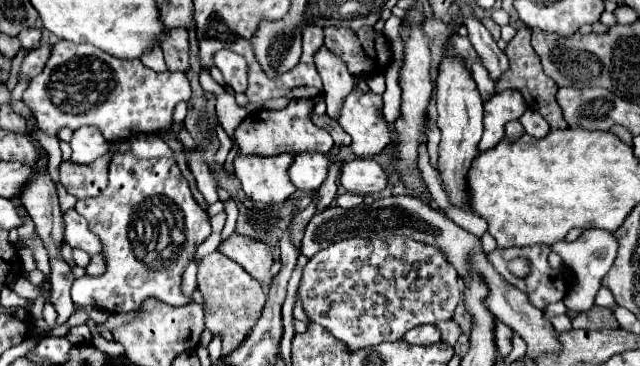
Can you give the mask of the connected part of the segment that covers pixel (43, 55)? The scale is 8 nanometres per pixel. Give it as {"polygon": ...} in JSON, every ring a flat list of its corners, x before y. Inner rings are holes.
{"polygon":[[43,43,41,47,29,51,23,59,23,65,21,65,21,77,27,75,27,77,35,77,39,71,43,71,43,65,47,63,47,57,51,57,51,43]]}

